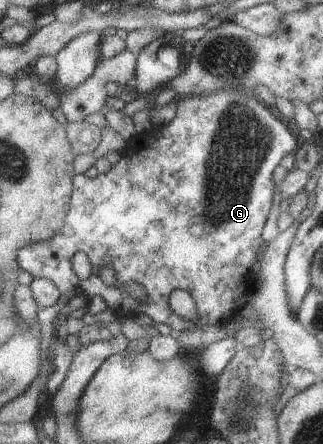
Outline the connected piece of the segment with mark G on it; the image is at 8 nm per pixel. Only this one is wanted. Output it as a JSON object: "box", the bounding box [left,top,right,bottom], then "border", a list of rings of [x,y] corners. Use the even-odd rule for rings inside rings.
{"box":[18,90,299,334],"border":[[[220,90],[213,94],[180,97],[178,107],[176,119],[167,126],[151,126],[150,129],[134,136],[129,141],[128,149],[122,154],[122,159],[118,162],[118,165],[112,166],[108,173],[97,174],[95,178],[88,178],[86,174],[77,174],[74,178],[74,193],[70,202],[70,213],[66,214],[66,225],[64,228],[54,238],[48,238],[48,240],[42,240],[42,242],[34,242],[34,244],[24,246],[24,248],[18,250],[18,264],[20,264],[21,269],[33,275],[35,279],[46,278],[52,280],[60,288],[62,294],[76,292],[86,299],[99,295],[119,319],[133,318],[135,316],[142,317],[147,321],[169,325],[175,334],[184,332],[184,330],[190,330],[196,324],[198,326],[224,324],[236,318],[243,311],[240,298],[255,289],[256,281],[253,278],[252,266],[256,262],[261,262],[262,252],[267,244],[263,233],[274,206],[274,188],[276,188],[274,170],[282,162],[284,156],[290,154],[290,152],[295,153],[299,148],[298,140],[294,138],[294,134],[284,124],[286,119],[280,116],[275,108],[268,106],[268,104],[262,102],[261,99],[252,93],[240,90]],[[78,251],[84,252],[91,262],[92,272],[86,280],[77,278],[76,272],[72,268],[72,256]],[[105,264],[113,266],[118,282],[124,284],[127,282],[142,284],[148,291],[147,302],[145,304],[138,302],[128,292],[118,290],[116,286],[108,286],[102,280],[102,276],[100,276],[100,267]],[[179,289],[188,290],[194,300],[196,300],[198,311],[200,312],[200,316],[198,316],[196,322],[194,320],[186,320],[186,318],[178,316],[172,310],[170,296],[174,290]]]}

